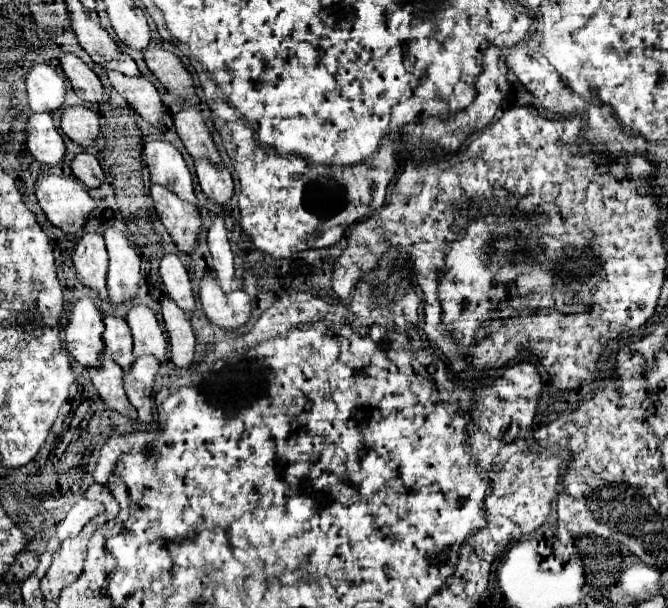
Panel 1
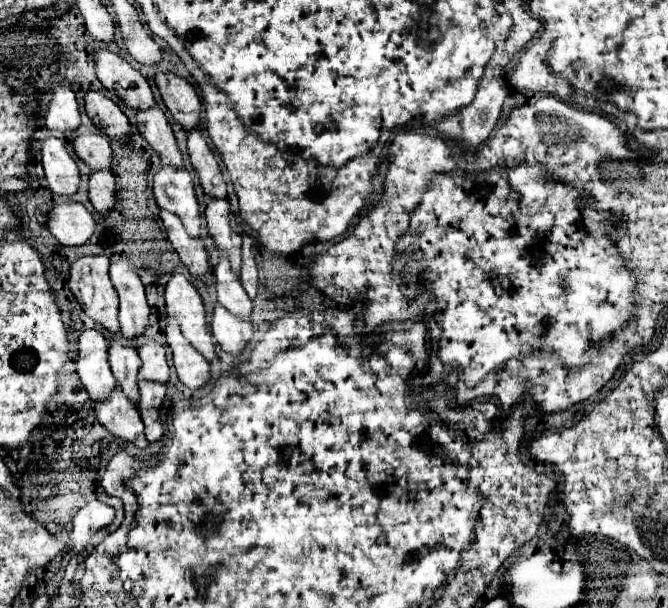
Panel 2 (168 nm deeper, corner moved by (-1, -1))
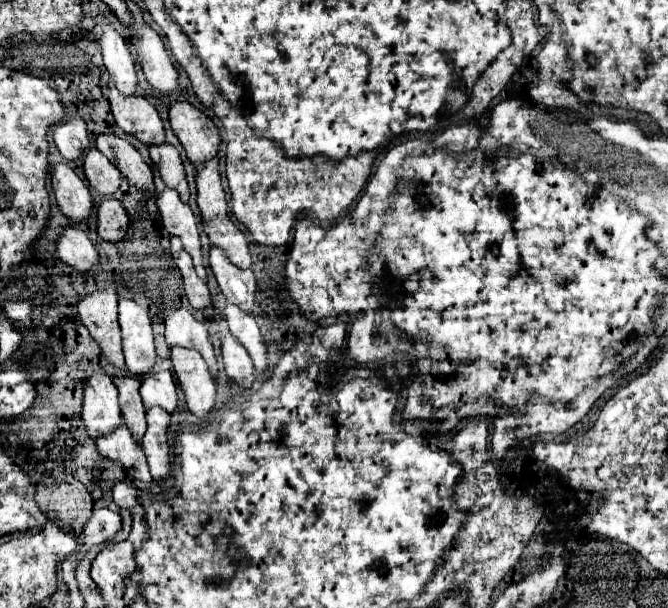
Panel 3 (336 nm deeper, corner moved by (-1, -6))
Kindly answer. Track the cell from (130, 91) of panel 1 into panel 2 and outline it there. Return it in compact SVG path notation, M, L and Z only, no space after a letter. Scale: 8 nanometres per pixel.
M159 107L139 111L137 113L137 129L145 137L145 141L157 151L163 165L175 165L175 169L183 167L181 151L175 143L175 137L167 123L167 117Z

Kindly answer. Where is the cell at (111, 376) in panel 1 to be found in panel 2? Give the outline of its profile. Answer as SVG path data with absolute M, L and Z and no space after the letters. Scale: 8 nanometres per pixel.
M119 387L109 395L107 401L95 405L95 415L99 423L115 437L133 443L139 449L145 449L149 445L137 407L123 395Z

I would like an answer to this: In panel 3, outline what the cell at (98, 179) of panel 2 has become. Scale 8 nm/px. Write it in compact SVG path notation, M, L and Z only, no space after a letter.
M103 196L97 208L97 234L107 242L123 240L129 226L129 216L115 196Z

